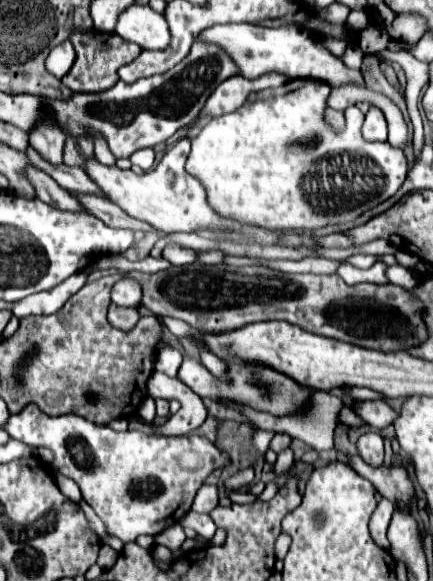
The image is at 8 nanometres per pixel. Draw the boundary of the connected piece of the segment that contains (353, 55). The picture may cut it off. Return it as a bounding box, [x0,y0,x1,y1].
[344,48,364,68]

